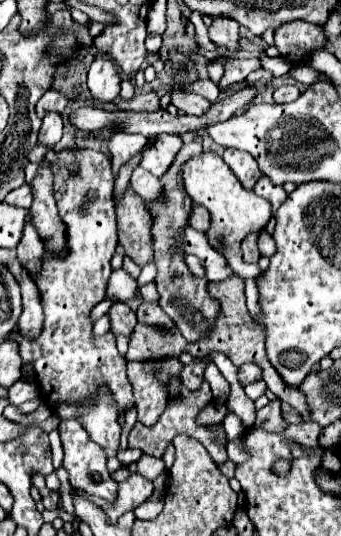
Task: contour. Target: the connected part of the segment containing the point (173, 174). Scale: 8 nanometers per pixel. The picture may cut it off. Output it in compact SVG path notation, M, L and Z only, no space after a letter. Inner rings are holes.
M186 144L178 152L178 156L176 156L174 164L170 166L170 170L160 178L162 184L164 184L164 194L166 194L164 200L148 204L148 208L154 214L152 236L154 236L154 262L158 266L156 284L158 284L158 292L160 292L160 306L174 320L176 328L182 332L182 336L188 342L200 340L204 336L204 332L214 324L214 318L220 310L216 300L212 300L208 290L206 290L208 280L206 278L196 278L188 270L184 260L180 258L182 230L188 224L188 216L192 212L192 200L190 200L190 196L188 196L188 192L184 190L184 184L182 184L182 166L184 166L184 162L188 162L188 158L192 158L194 154L200 154L200 152L202 152L200 144Z

